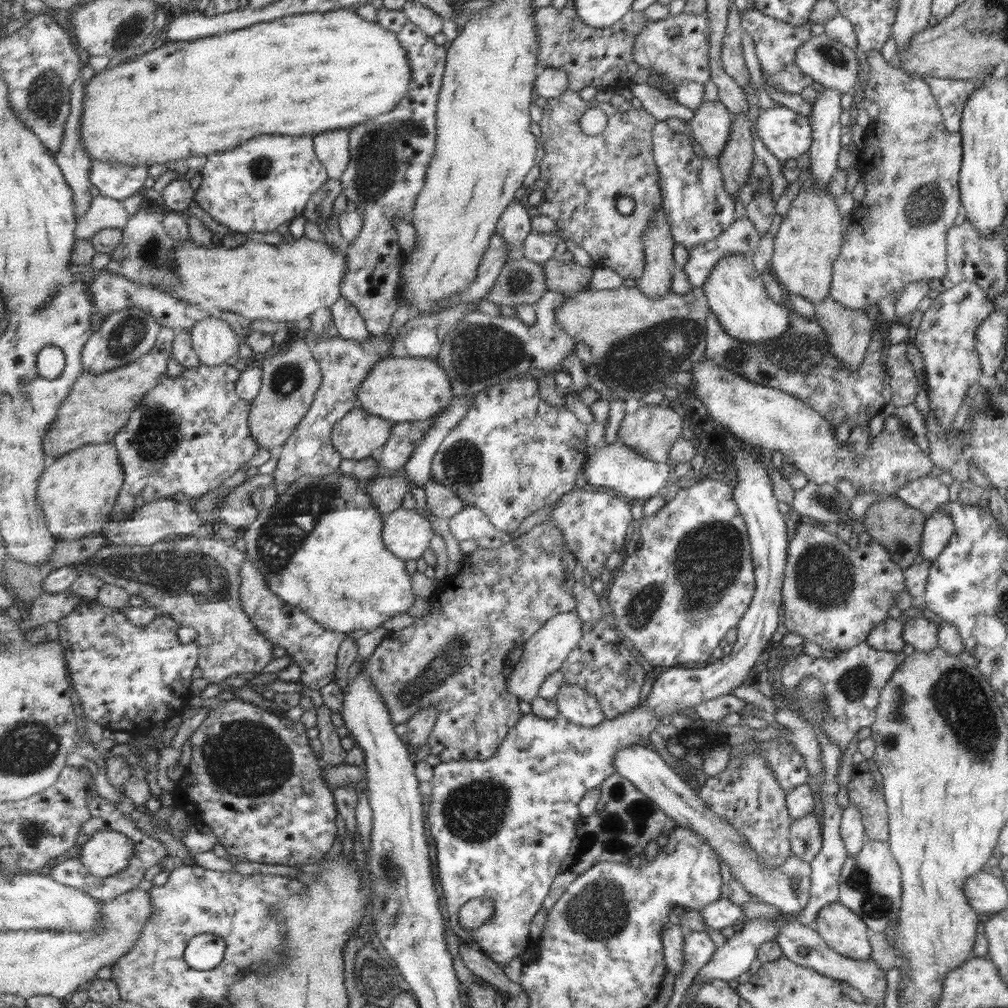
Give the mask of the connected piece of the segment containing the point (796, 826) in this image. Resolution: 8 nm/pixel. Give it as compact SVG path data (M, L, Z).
M816 810L791 822L788 828L791 854L810 863L821 848L821 827L821 816Z

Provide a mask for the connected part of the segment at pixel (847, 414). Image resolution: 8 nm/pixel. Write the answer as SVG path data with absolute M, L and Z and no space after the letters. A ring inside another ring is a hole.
M789 312L787 334L779 336L769 344L745 344L731 338L722 328L715 313L707 319L707 358L717 366L741 375L743 379L774 387L785 394L799 399L803 404L819 413L836 429L841 422L847 422L850 428L868 425L870 418L884 406L881 397L881 381L886 372L881 364L883 342L878 327L871 334L867 354L857 372L845 372L839 362L831 356L829 344L824 332L814 322Z

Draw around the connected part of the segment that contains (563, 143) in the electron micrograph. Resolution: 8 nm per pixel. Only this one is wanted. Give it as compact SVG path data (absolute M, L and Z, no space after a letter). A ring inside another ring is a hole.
M567 90L558 98L548 100L544 108L543 120L539 123L541 142L545 150L540 163L540 174L533 183L536 190L544 194L545 201L539 207L531 207L525 198L523 203L527 212L534 216L548 216L553 219L565 239L579 244L594 261L595 267L609 267L624 279L637 283L646 270L646 250L644 232L652 225L656 212L662 208L661 174L654 157L654 128L658 119L647 109L619 110L610 102L597 102L595 99L585 102L579 92ZM599 107L609 115L607 128L597 136L585 134L581 128L581 117L589 109ZM629 196L635 202L634 211L623 215L617 210L617 200Z

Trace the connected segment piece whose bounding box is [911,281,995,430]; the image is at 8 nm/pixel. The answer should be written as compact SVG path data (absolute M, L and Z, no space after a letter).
M961 281L931 300L921 324L912 331L911 341L921 353L925 368L928 407L938 420L937 426L943 430L953 429L952 418L956 410L963 404L968 388L976 384L982 374L975 350L975 330L994 310L994 304L979 286L971 281Z

